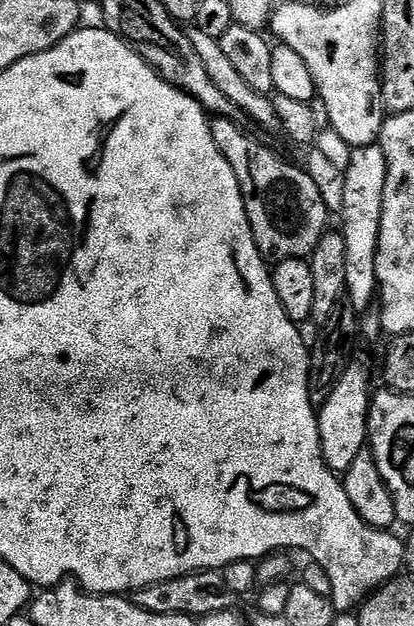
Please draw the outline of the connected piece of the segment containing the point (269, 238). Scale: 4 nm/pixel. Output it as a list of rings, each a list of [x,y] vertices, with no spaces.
[[[230,116],[211,117],[210,131],[216,148],[220,148],[224,160],[232,164],[232,172],[236,172],[248,224],[252,228],[258,250],[267,260],[309,259],[316,244],[328,232],[326,221],[332,218],[315,181],[301,165],[293,166],[288,159],[281,158],[272,147],[253,138],[244,127],[237,126],[234,120]]]

